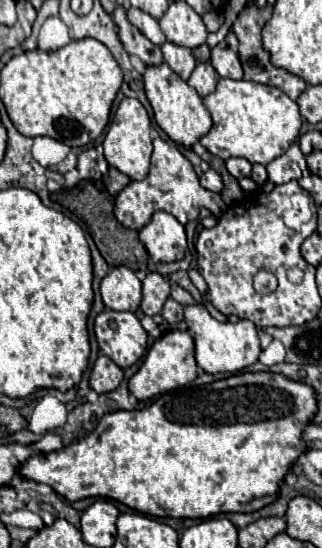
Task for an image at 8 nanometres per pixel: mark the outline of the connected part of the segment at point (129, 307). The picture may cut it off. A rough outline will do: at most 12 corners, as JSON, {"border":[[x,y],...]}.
{"border":[[124,265],[112,267],[100,285],[104,305],[136,311],[140,279]]}

